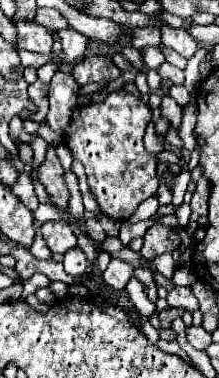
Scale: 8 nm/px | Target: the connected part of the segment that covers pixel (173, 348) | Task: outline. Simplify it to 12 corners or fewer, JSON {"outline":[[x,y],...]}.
{"outline":[[159,340],[155,346],[167,354],[183,358],[189,362],[185,354],[177,342],[165,342]]}

